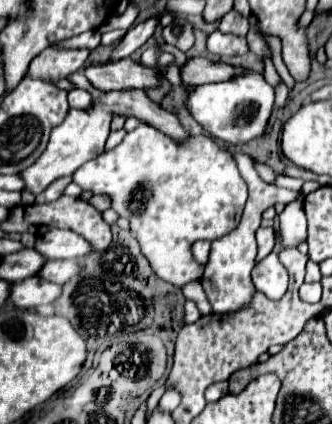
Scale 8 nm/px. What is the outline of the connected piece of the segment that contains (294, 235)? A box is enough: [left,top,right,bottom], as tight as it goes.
[278,202,308,248]

